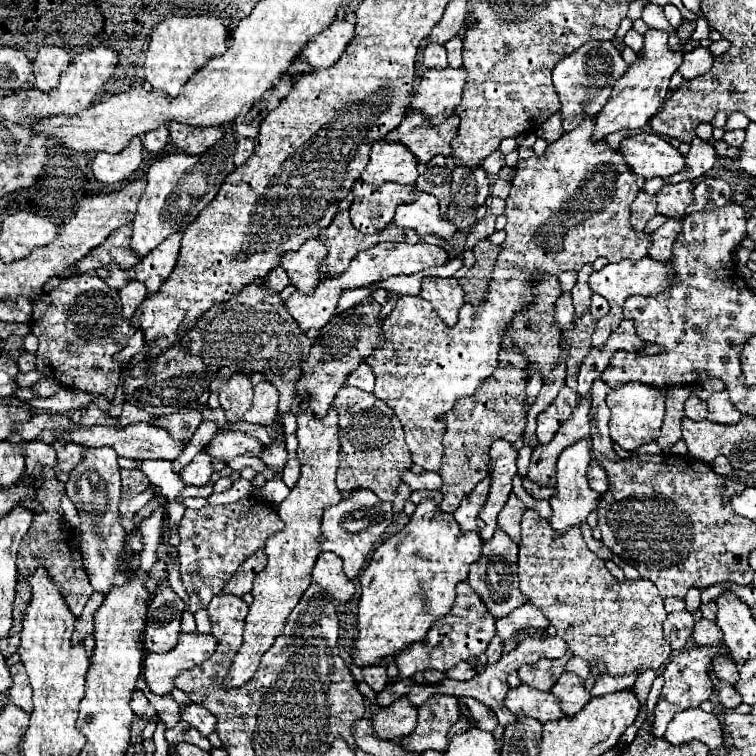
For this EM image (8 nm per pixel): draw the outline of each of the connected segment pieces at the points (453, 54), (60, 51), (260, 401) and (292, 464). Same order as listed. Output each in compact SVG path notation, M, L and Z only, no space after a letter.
M453 37L453 39L445 45L451 67L461 67L461 65L463 65L463 61L461 61L461 47L463 47L463 39L461 39L461 37Z
M41 45L35 49L33 59L33 75L35 75L35 89L51 91L59 83L59 75L67 69L71 57L67 49L57 45Z
M261 381L255 385L255 399L251 409L243 415L247 423L257 423L257 425L271 425L277 415L277 401L279 401L279 391L269 383Z
M289 459L287 465L281 471L281 481L287 487L293 487L297 483L297 479L299 479L299 461L297 459Z

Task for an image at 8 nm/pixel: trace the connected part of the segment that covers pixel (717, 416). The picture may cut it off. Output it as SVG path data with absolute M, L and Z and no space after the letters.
M727 391L713 393L707 405L709 405L709 421L723 423L723 425L735 425L741 419L741 411L731 403Z

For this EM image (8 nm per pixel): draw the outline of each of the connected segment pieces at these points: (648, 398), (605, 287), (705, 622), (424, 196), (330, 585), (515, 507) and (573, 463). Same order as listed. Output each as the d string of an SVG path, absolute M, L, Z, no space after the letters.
M625 383L623 387L607 395L607 405L611 409L611 419L609 419L611 439L623 449L633 451L643 443L651 443L659 439L665 417L665 393L661 389L643 383Z
M643 257L639 261L609 263L601 271L593 271L591 277L589 277L589 287L593 289L593 293L603 295L611 305L609 313L603 319L597 321L597 329L595 329L595 335L593 335L593 347L601 349L605 345L605 341L609 339L609 335L619 327L619 323L623 321L621 309L623 309L623 303L625 303L627 297L633 297L633 295L655 297L655 295L663 293L667 287L671 287L673 277L675 277L675 269L673 269L671 261L657 261L657 259L651 259L651 257Z
M699 619L693 627L693 641L697 645L717 645L717 643L721 643L721 637L723 637L723 633L709 619Z
M417 191L417 201L403 203L397 207L393 223L397 227L415 229L421 237L429 233L439 235L443 239L451 239L455 235L455 225L441 217L437 197L423 191Z
M319 553L311 577L337 601L349 601L355 593L353 581L343 573L341 557L335 553Z
M511 493L509 495L509 501L507 501L507 505L501 509L501 513L499 513L499 519L497 519L497 527L501 529L501 531L505 531L515 543L521 543L521 529L519 529L519 519L521 519L521 515L523 515L523 511L525 511L525 505L523 505L523 501L515 495L515 493Z
M585 439L569 445L557 461L557 487L555 487L555 497L549 501L551 509L553 509L549 523L559 533L567 531L567 527L575 527L581 521L585 521L587 515L597 505L599 495L595 491L591 491L587 485L587 467L589 465L591 465L591 447Z

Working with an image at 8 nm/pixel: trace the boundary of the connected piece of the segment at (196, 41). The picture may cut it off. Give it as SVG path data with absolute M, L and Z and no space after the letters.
M199 15L199 21L193 17L167 17L161 21L149 41L145 53L145 79L153 89L161 89L167 95L179 95L179 89L189 81L189 77L207 63L207 59L227 51L227 29L219 17Z

